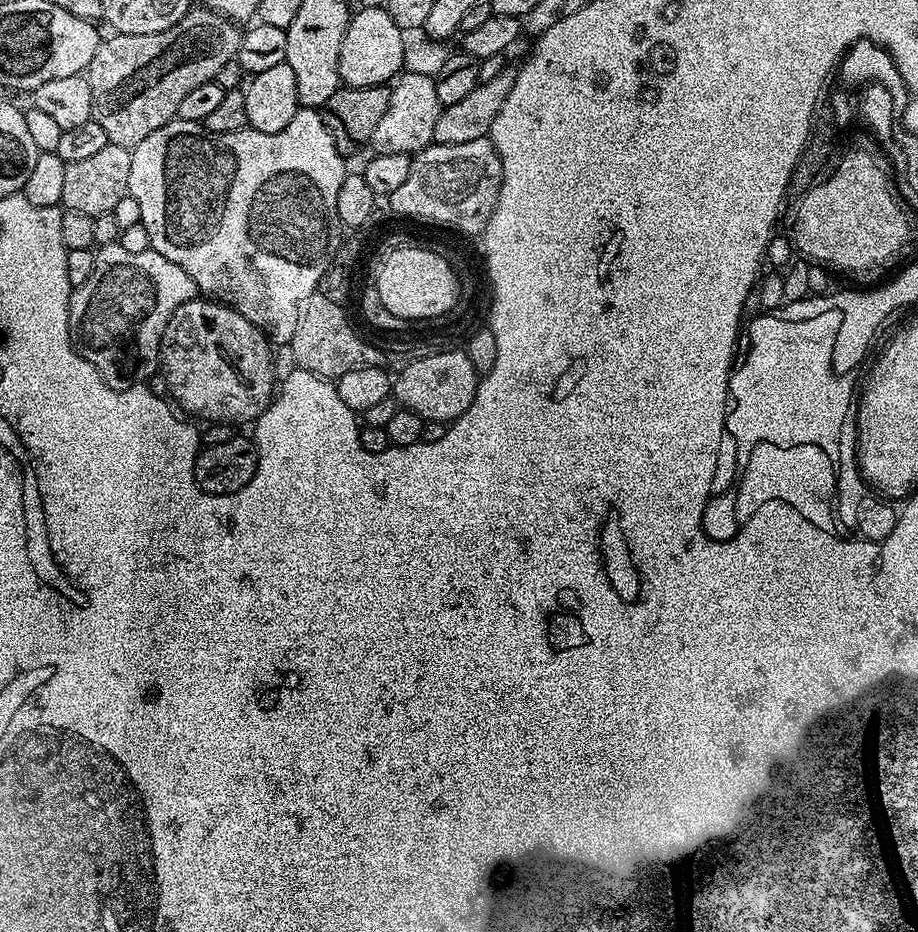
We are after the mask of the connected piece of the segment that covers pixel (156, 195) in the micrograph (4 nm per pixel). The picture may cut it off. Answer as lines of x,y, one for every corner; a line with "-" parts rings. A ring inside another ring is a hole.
302,108
294,114
290,126
286,130
278,130
274,134
259,132
247,127
234,134
214,134
204,128
203,123
195,120
171,120
166,126
154,130
142,142
138,142
131,149
130,174
128,175
128,195
137,202
136,208
141,211
140,223
146,226
149,235
151,251
170,258
196,284
197,289
205,297
221,304
227,304
242,318
246,318
259,332
264,333
273,345
291,345
294,330
298,327
298,310
312,292
320,288
320,279
328,264
332,261
332,254
341,239
342,225
338,218
337,195
346,175
345,157
340,155
338,146
334,146
334,138
330,138
330,130
324,125
323,115
314,108

